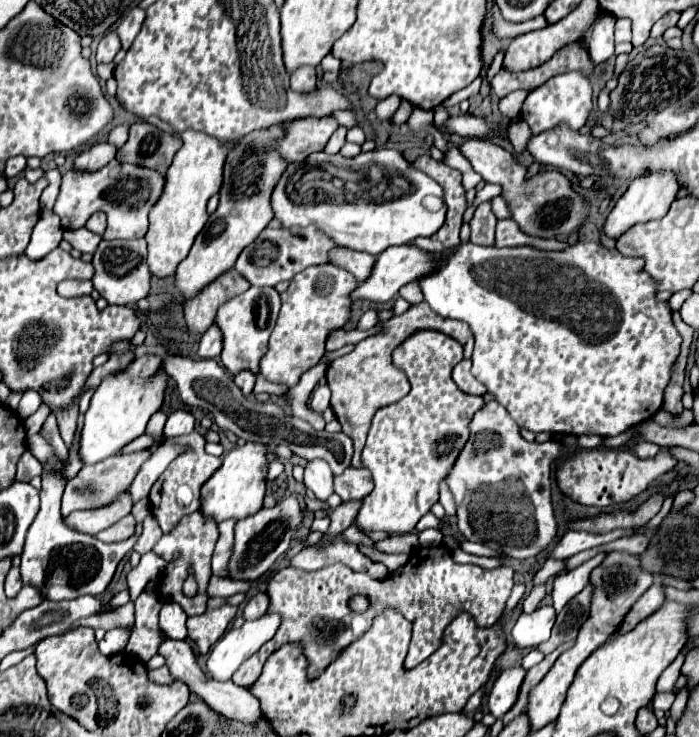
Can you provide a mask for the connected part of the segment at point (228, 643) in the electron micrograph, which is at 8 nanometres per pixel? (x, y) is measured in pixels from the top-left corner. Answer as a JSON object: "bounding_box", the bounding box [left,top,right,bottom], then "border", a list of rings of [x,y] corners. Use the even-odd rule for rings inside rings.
{"bounding_box":[208,612,280,680],"border":[[[266,612],[256,620],[246,620],[240,628],[230,628],[208,654],[208,674],[214,680],[230,680],[238,666],[266,644],[280,628],[280,614]]]}

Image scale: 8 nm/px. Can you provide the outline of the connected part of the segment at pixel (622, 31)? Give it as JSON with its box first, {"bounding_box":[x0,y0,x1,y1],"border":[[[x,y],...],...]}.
{"bounding_box":[616,20,630,44],"border":[[[616,20],[616,44],[630,42],[630,24],[628,20]]]}

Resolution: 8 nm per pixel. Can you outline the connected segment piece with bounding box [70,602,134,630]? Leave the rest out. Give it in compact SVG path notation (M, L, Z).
M128 602L128 604L124 604L124 606L120 606L120 608L116 608L116 610L112 610L112 612L106 612L106 614L100 614L100 616L90 616L90 618L82 618L82 620L76 620L74 622L74 626L70 628L70 630L74 630L74 628L78 628L78 626L88 626L88 628L102 628L102 630L112 630L112 628L130 628L134 624L134 602Z

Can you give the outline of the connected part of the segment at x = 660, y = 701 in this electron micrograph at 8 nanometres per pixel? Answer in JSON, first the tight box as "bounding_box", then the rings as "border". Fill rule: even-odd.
{"bounding_box":[652,692,674,712],"border":[[[664,692],[664,694],[656,694],[654,696],[654,700],[652,700],[652,706],[654,706],[654,710],[664,710],[664,712],[668,712],[670,710],[670,706],[672,706],[672,702],[674,702],[674,694],[672,692]]]}

